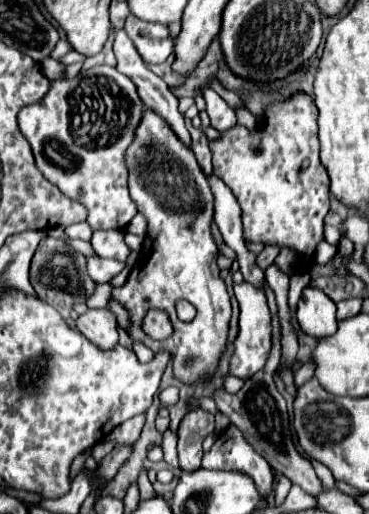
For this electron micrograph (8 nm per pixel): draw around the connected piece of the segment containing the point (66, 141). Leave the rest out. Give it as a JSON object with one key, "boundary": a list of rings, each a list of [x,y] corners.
{"boundary":[[[99,65],[81,71],[73,79],[53,81],[51,91],[39,103],[27,105],[19,111],[19,129],[33,149],[37,169],[69,199],[83,203],[87,209],[87,223],[93,231],[123,229],[137,215],[137,207],[129,197],[125,149],[133,143],[137,125],[143,117],[143,107],[143,101],[137,97],[137,87],[129,77],[121,75],[117,67]]]}

